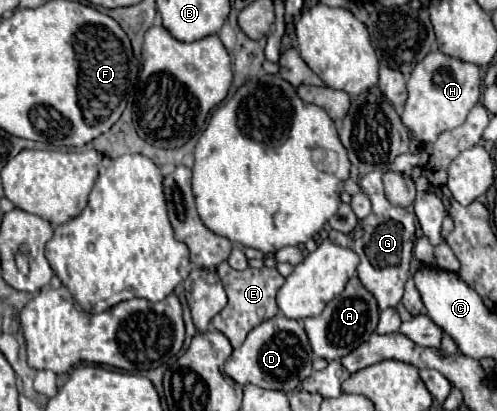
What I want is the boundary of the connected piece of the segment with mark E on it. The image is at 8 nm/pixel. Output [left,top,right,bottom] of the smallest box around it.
[211,262,285,348]

